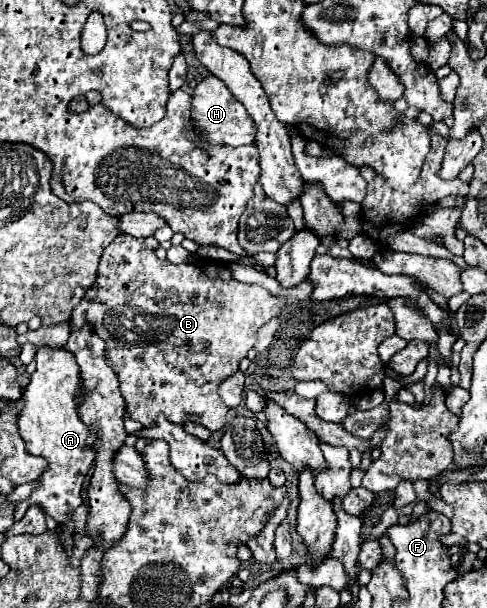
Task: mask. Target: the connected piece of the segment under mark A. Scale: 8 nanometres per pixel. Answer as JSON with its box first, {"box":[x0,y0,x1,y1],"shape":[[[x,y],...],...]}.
{"box":[19,347,99,525],"shape":[[[39,347],[35,355],[37,371],[31,375],[27,389],[23,391],[25,407],[19,417],[19,433],[33,455],[43,455],[49,459],[49,469],[39,477],[41,487],[33,491],[31,503],[41,505],[41,509],[51,515],[59,525],[71,519],[73,511],[83,505],[81,487],[95,461],[95,441],[99,437],[97,429],[85,425],[79,417],[79,395],[83,393],[83,379],[75,355],[65,347]]]}

